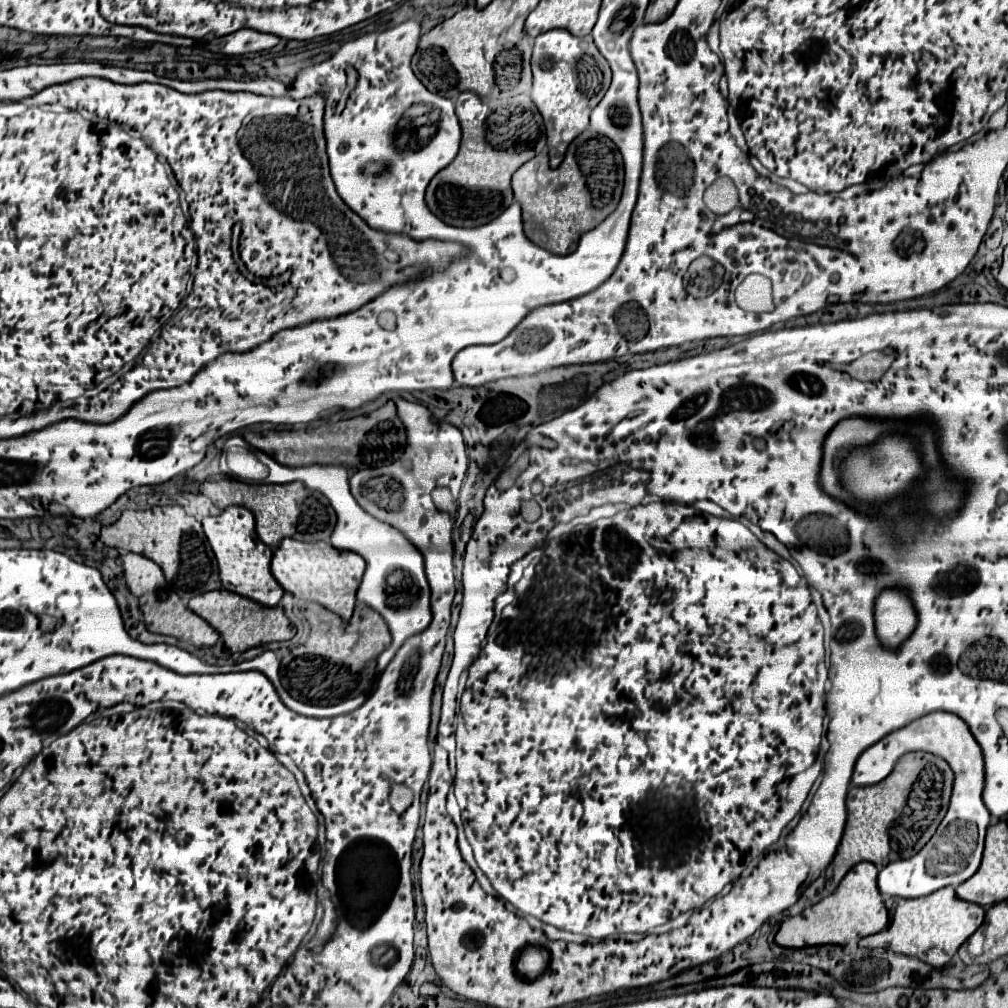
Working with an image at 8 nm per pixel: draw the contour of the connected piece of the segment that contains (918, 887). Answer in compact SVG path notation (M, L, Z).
M946 711L928 713L912 721L910 725L898 731L892 731L890 735L886 735L884 739L868 747L856 761L852 783L854 785L880 783L892 773L896 761L910 751L928 751L928 753L940 755L954 771L954 789L952 789L950 807L938 831L934 833L934 837L914 857L888 863L878 873L880 893L890 897L916 899L916 897L934 893L946 885L958 887L960 883L964 883L978 871L982 851L984 851L984 835L990 825L990 813L982 801L982 789L984 789L982 749L972 737L968 725L958 715L952 715Z

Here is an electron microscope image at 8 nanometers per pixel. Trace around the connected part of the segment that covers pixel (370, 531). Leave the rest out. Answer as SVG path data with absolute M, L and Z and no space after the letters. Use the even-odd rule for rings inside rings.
M266 455L266 467L268 467L268 477L264 479L266 483L292 483L292 481L302 481L308 489L320 491L330 505L334 507L338 521L332 531L330 543L336 549L342 551L354 551L364 557L366 561L366 571L364 571L364 581L358 587L358 601L370 605L376 609L384 621L390 627L392 633L392 649L400 649L402 643L424 631L430 621L432 621L432 611L430 611L430 587L424 575L424 557L420 551L394 527L388 523L382 523L368 515L352 497L350 487L348 487L348 471L342 465L308 465L308 467L286 467L276 463L272 457ZM400 569L406 577L406 581L400 587L390 587L386 583L386 577Z

